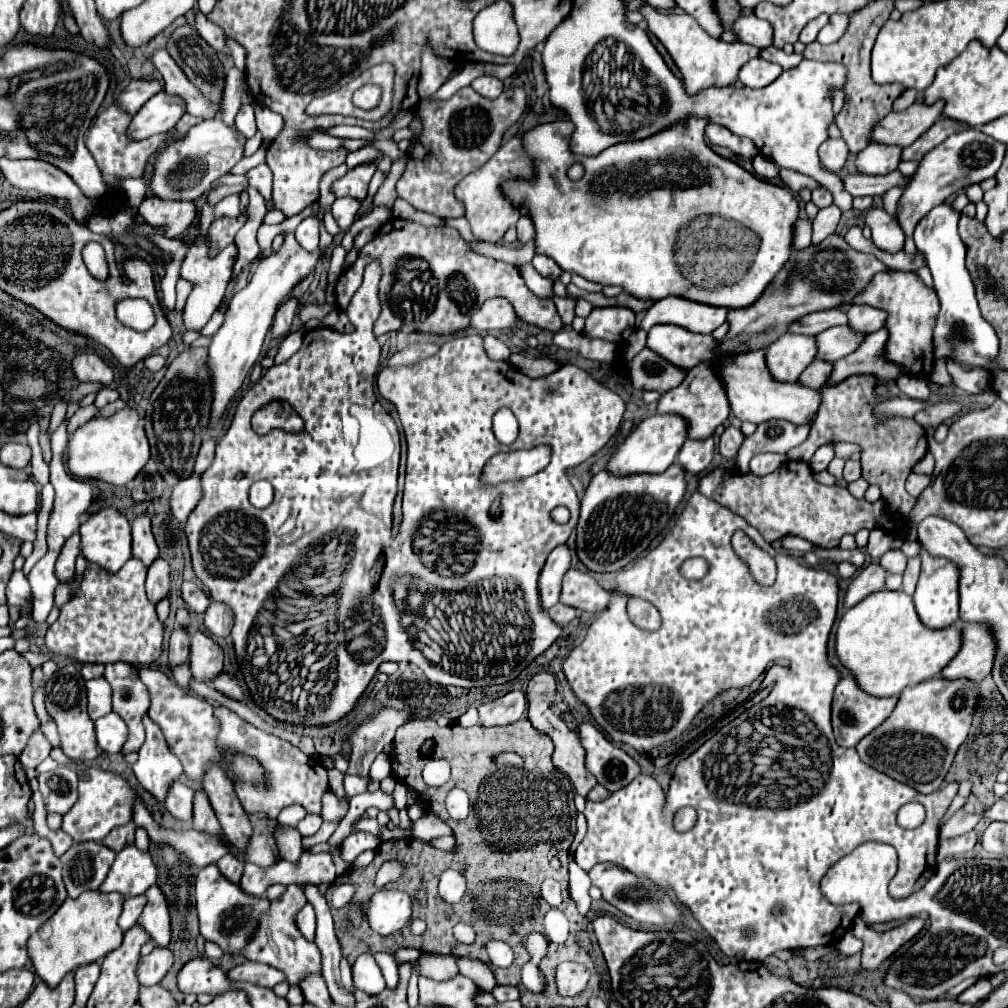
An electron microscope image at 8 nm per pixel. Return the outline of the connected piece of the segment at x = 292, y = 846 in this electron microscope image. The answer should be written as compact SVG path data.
M281 825L281 829L275 833L275 841L285 861L297 861L301 855L301 833L295 827Z

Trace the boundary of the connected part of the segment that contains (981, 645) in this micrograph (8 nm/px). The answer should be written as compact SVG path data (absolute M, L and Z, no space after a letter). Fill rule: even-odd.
M957 621L957 625L961 627L961 651L957 651L957 655L951 659L951 663L947 663L943 667L943 671L939 673L939 677L943 679L969 679L973 683L983 681L993 667L993 659L995 659L995 639L991 635L991 631L987 631L987 627L979 625L979 623L961 623Z

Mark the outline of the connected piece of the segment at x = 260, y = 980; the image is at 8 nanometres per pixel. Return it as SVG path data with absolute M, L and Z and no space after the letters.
M245 961L245 963L241 963L241 965L237 965L235 969L229 971L229 979L249 981L249 983L255 983L255 985L261 985L261 987L275 987L277 983L285 981L285 975L281 975L281 971L277 971L275 967Z

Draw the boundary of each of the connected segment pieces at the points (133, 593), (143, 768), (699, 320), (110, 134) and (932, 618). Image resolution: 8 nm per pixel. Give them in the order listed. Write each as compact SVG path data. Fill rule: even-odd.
M129 559L121 571L109 575L109 571L101 571L95 563L87 563L83 581L79 583L73 599L61 607L59 619L47 629L45 645L53 655L71 657L81 663L117 663L125 661L131 665L149 665L161 655L161 633L163 623L157 619L155 605L145 595L145 575L147 567L139 559Z
M145 717L143 723L147 739L139 749L139 759L133 765L133 773L139 785L149 791L159 803L163 803L169 787L181 777L183 767L179 759L169 751L161 729L149 717Z
M675 295L655 301L639 327L643 331L649 331L653 325L671 323L693 333L713 333L719 325L725 323L727 311L729 309L725 307L705 305Z
M111 105L111 107L107 107L105 111L101 111L95 117L91 127L89 127L89 131L87 131L87 149L91 151L93 159L97 161L97 167L101 169L105 185L109 187L109 191L111 191L113 197L119 195L117 193L117 181L121 177L141 177L149 155L153 155L155 151L159 151L165 145L167 137L169 137L169 135L155 135L155 137L145 139L145 141L131 141L125 135L129 121L131 121L131 115L127 115L119 107Z
M921 549L921 575L919 575L919 583L917 589L913 593L913 603L915 603L915 611L921 619L921 623L925 623L925 627L933 627L933 629L945 629L949 625L953 625L959 619L959 569L947 561L947 559L935 559L929 553L925 553Z

